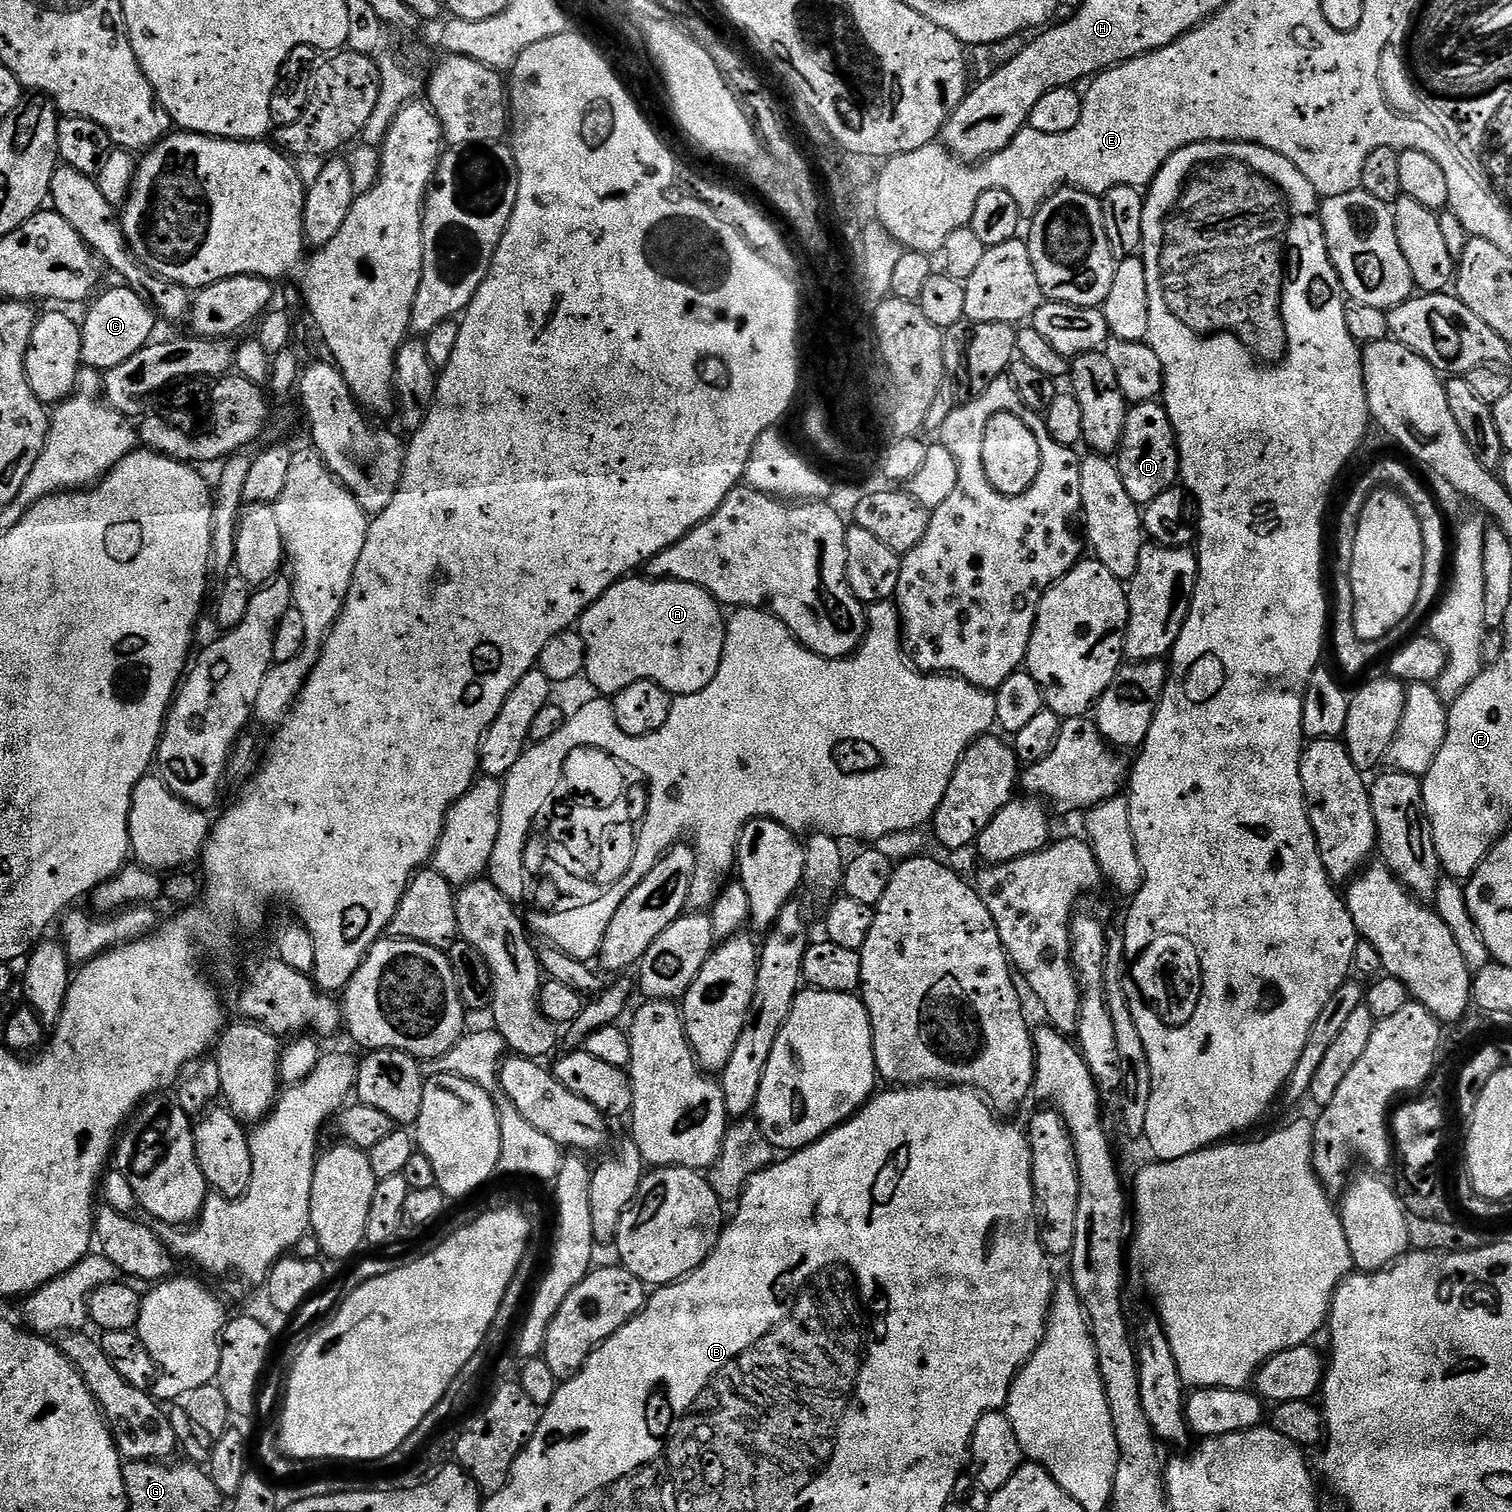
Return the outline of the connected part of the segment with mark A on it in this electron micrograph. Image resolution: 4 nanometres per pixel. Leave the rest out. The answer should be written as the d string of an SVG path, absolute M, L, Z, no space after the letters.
M625 578L610 586L610 590L606 590L598 602L594 602L580 615L578 631L586 646L583 675L588 676L589 682L604 698L611 698L626 690L626 686L643 680L662 686L673 697L694 694L710 686L710 682L714 682L714 674L718 674L726 638L726 616L720 613L720 601L690 582L632 579L636 578Z

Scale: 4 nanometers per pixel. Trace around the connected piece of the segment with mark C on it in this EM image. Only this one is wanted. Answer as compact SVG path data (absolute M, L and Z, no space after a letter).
M127 286L119 287L102 293L100 297L97 295L87 305L89 306L88 313L85 314L80 324L80 337L82 338L80 359L83 367L85 369L97 368L97 373L100 374L107 372L110 368L122 366L126 358L148 347L153 339L152 331L156 328L156 320L158 321L157 313L151 303L141 293Z

